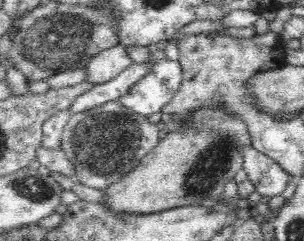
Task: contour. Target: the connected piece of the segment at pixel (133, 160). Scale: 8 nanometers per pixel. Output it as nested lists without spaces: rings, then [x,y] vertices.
[[[116,101],[70,118],[63,134],[64,153],[77,168],[77,184],[102,190],[139,166],[151,150],[159,146],[156,119],[137,115]]]

